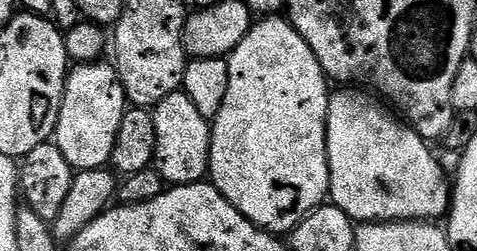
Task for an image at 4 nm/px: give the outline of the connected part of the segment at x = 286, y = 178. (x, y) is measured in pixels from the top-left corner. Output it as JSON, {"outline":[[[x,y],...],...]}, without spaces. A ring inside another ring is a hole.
{"outline":[[[281,16],[262,17],[228,55],[227,61],[227,96],[223,108],[219,108],[211,120],[213,139],[209,149],[208,177],[213,187],[244,218],[274,235],[288,235],[329,198],[327,108],[330,79],[323,72],[315,52],[311,52],[307,40],[303,40],[292,22]]]}

